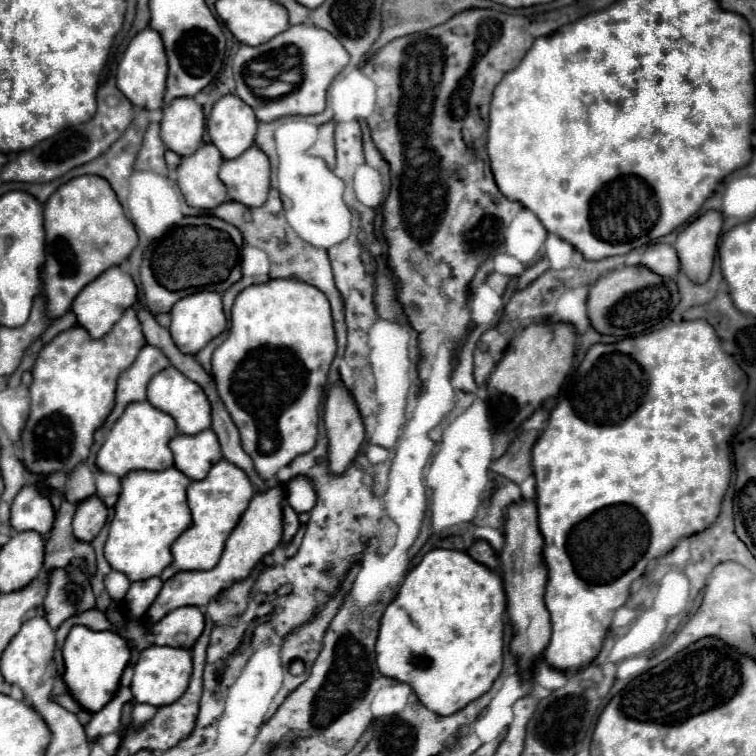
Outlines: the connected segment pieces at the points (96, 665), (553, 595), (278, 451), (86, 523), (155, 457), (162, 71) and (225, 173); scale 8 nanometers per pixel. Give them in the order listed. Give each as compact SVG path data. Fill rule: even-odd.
M74 626L62 646L62 656L66 668L62 680L66 688L88 712L98 712L114 698L120 688L120 676L130 660L130 646L128 640L112 630L96 632L86 626Z
M690 320L680 324L664 326L656 332L642 334L636 338L624 338L614 344L594 344L582 364L566 378L560 396L566 396L550 414L548 428L538 438L532 448L532 468L536 476L536 504L538 504L538 528L544 538L542 560L548 568L548 582L546 582L546 608L550 612L552 622L552 636L550 644L544 650L544 660L558 670L574 670L584 668L590 664L602 646L602 640L612 624L614 612L626 604L630 596L630 586L634 580L642 578L650 560L670 554L682 538L702 532L708 528L718 512L724 498L724 492L730 482L730 448L728 442L740 424L742 418L742 394L746 390L746 374L734 362L732 356L724 354L720 348L720 340L714 328L706 320Z
M286 278L248 286L236 296L228 338L212 356L212 376L262 480L272 480L280 468L314 448L318 406L334 354L330 304L318 288Z
M90 496L84 502L80 502L72 522L76 540L92 542L94 536L102 530L106 518L108 518L108 510L96 496Z
M148 400L132 402L126 406L124 414L110 428L102 448L98 450L96 464L102 472L114 474L118 478L126 476L132 470L152 470L160 472L174 464L168 442L176 436L174 418L162 410L156 410Z
M146 28L142 32L138 32L138 36L134 36L132 42L128 44L128 48L118 64L116 86L132 102L132 106L146 108L146 110L158 110L158 108L162 108L162 98L164 98L164 90L166 90L166 72L168 72L168 64L166 64L162 38L156 30Z
M250 146L242 156L222 164L220 180L226 184L230 200L258 208L268 198L270 162L262 150Z

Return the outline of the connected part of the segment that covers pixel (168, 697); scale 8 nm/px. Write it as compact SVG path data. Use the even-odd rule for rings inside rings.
M148 646L142 650L140 660L134 666L132 678L132 694L136 702L146 702L152 706L164 706L178 700L190 680L192 674L192 656L186 648L170 648L170 646Z

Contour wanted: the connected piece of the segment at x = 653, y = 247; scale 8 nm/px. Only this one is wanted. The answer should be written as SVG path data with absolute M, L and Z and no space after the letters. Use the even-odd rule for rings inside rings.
M650 244L642 256L642 264L666 278L674 278L680 272L678 252L670 244Z

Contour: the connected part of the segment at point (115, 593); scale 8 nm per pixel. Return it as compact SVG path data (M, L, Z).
M112 572L110 576L106 576L104 584L106 584L106 590L112 600L122 600L130 588L130 580L120 572Z

